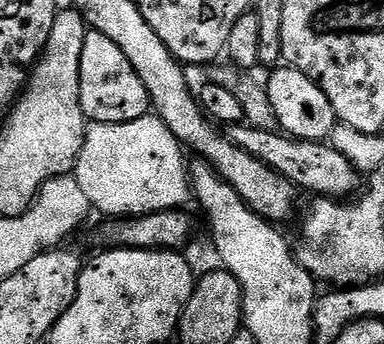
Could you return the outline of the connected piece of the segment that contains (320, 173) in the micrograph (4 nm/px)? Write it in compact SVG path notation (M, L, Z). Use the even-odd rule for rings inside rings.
M249 123L229 126L228 136L232 144L248 151L248 155L260 159L260 163L288 178L299 190L307 189L308 192L314 193L310 195L317 195L322 199L346 199L359 192L360 172L330 143L300 141L281 131L256 129Z

